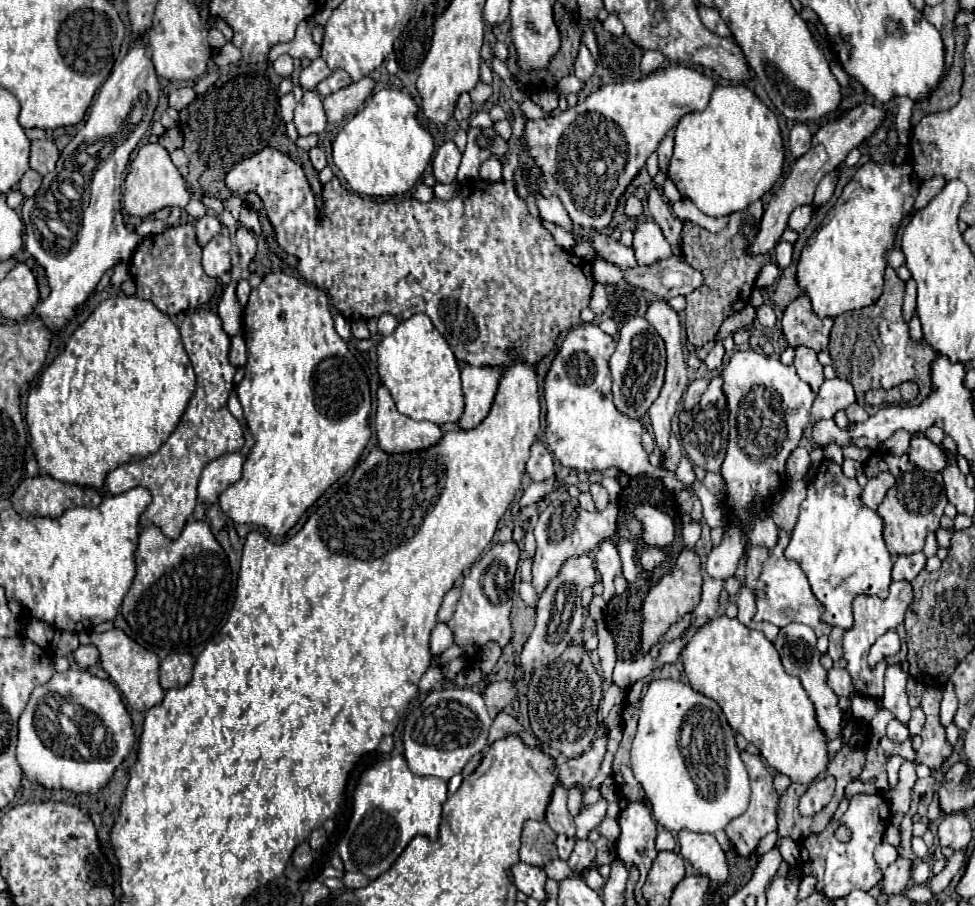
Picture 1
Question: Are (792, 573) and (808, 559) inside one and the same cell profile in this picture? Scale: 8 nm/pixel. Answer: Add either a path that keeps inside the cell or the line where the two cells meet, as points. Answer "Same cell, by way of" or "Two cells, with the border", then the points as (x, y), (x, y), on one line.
Two cells, with the border (791, 533), (790, 543), (785, 551), (786, 558), (800, 564), (800, 568), (806, 574), (814, 596), (824, 607), (822, 620), (833, 627)

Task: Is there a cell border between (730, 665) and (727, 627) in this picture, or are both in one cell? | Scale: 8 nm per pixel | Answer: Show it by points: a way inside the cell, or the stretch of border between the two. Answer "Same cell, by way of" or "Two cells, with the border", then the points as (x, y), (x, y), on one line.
Same cell, by way of (726, 666), (726, 656)

